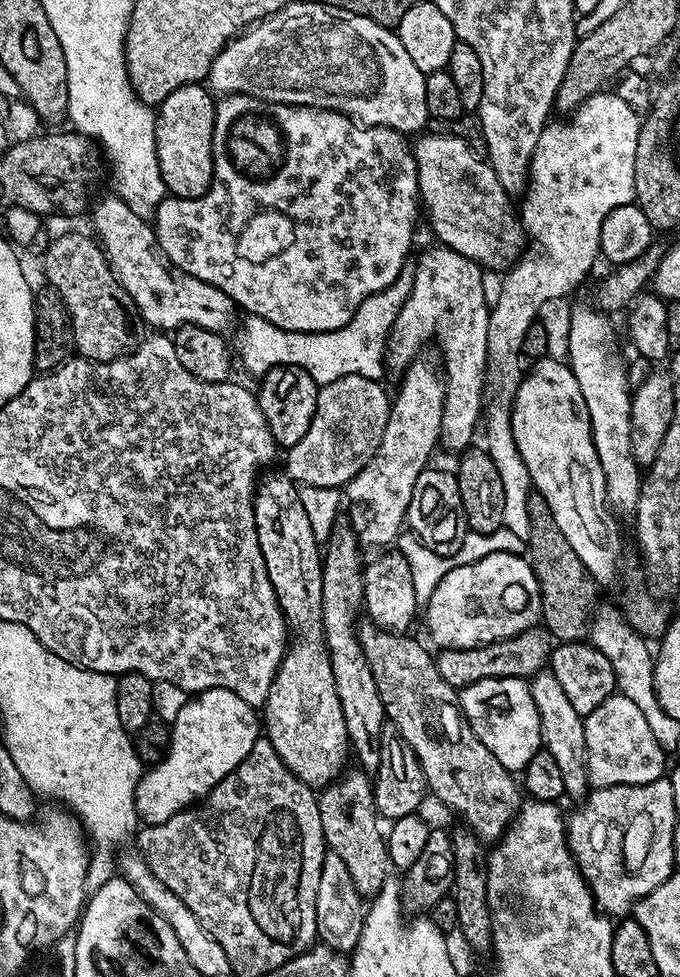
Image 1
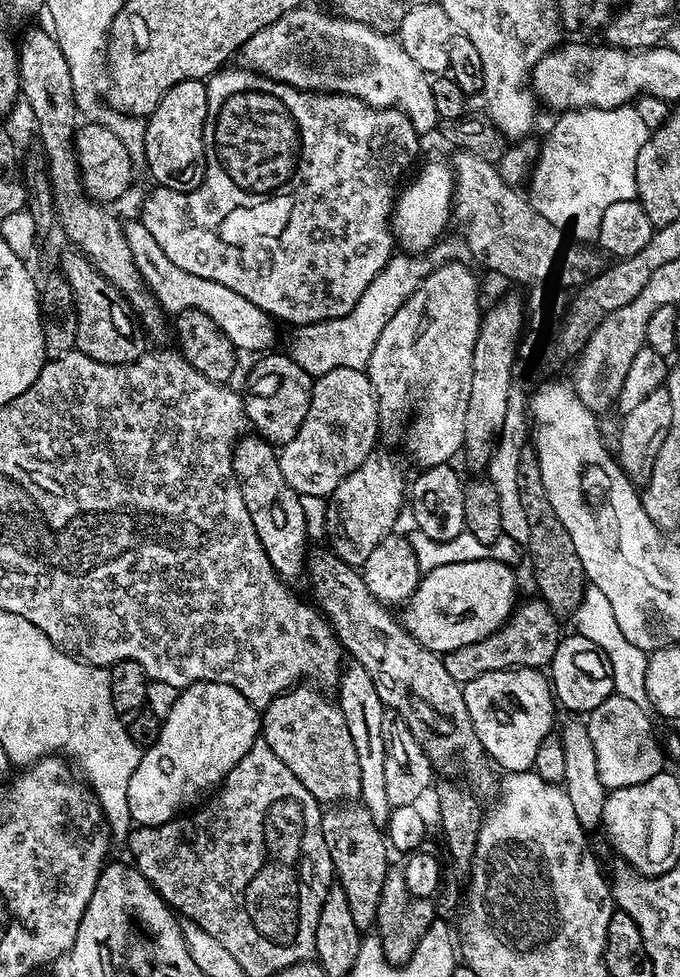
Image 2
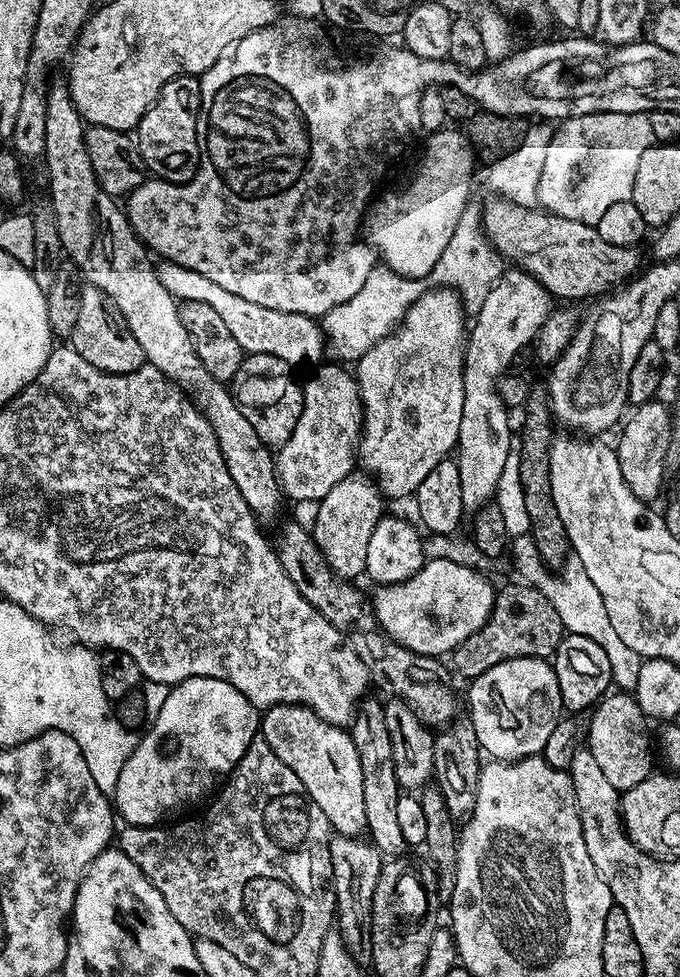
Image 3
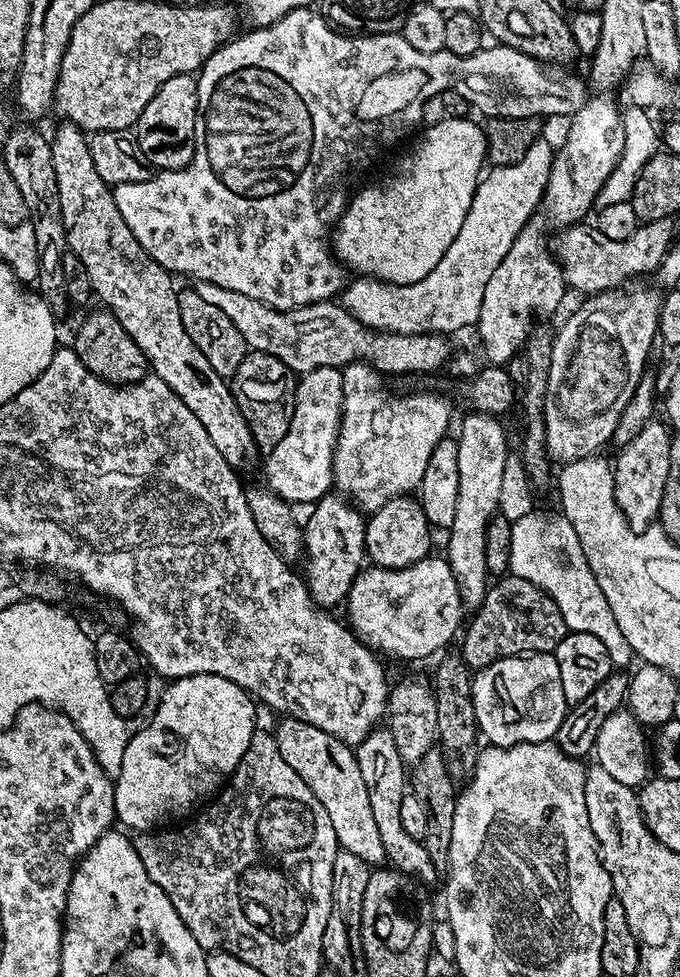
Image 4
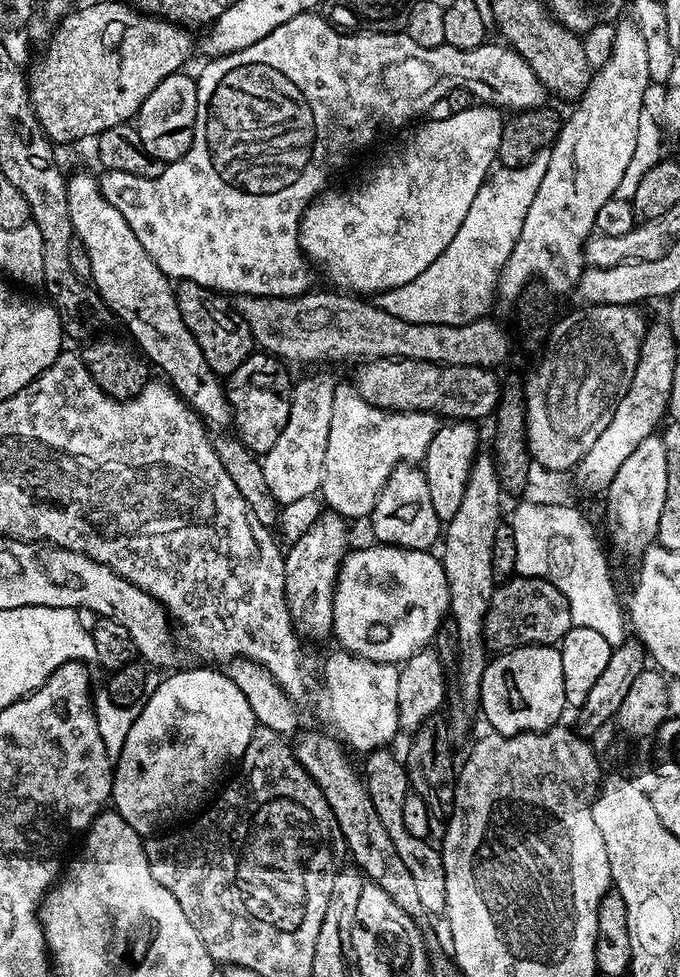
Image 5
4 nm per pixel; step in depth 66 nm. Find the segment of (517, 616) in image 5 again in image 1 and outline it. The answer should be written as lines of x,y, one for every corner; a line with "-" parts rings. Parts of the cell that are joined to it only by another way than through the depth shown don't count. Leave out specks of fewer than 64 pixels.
537,626
522,634
514,634
505,640
483,644
477,648
446,648
437,651
434,659
442,678
450,682
452,688
463,690
474,682
482,682
486,678
531,678
536,673
545,671
553,651
554,641
548,629

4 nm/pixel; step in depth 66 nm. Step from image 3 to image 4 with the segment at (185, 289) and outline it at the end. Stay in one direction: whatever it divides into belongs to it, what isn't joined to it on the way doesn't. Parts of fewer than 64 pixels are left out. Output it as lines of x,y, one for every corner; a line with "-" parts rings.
205,280
195,281
194,287
198,294
202,294
202,298
206,298
206,302
210,302
210,306
218,306
218,310
222,310
222,314
226,314
226,318
238,326
238,334
242,334
251,351
265,352
278,358
293,374
318,370
322,366
343,369
346,364
372,364
378,360
400,358
400,354
394,356
394,332
369,330
332,300
279,312
269,304
246,298
246,294
226,290

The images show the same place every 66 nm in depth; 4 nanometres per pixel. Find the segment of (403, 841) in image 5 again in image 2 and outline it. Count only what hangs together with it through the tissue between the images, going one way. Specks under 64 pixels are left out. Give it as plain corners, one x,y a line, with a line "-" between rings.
352,662
341,671
338,677
340,684
340,713
346,718
346,730
350,730
350,738
354,738
354,750
358,754
358,770
360,771
359,803
370,810
370,818
375,824
387,825
388,816
392,813
392,803
386,794
386,742
384,741
384,713
386,711
382,698
378,698
378,690
374,690
374,682
362,666

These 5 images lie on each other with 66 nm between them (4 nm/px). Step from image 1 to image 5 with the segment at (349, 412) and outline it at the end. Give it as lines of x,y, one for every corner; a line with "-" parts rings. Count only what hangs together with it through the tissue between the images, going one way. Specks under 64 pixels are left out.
308,376
291,385
290,418
278,434
278,442
263,453
264,477
277,505
298,502
298,498
316,496
322,482
326,442
330,438
330,418
334,414
336,384
328,376

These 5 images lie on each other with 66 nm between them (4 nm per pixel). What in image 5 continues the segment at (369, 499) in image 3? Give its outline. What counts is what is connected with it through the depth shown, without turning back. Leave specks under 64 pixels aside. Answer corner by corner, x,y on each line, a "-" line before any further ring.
321,511
319,518
289,545
291,548
285,553
283,586
287,609
297,635
305,641
324,640
331,637
333,592
336,589
341,562
344,561
350,548
346,527
348,527
347,521
336,512

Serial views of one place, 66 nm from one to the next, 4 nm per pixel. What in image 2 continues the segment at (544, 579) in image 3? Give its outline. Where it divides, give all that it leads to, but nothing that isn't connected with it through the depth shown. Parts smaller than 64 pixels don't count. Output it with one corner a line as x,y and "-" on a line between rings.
591,586
585,587
584,597
580,605
576,607
574,619
576,619
575,631
579,635
590,638
590,642
594,642
594,646
598,646
610,658
615,695
630,698
630,702
638,702
638,706
647,709
649,703
646,694
646,666
649,653
626,642
626,634
622,634
622,629
618,627
618,622
614,618
614,609
606,599
606,594
602,594
602,590

